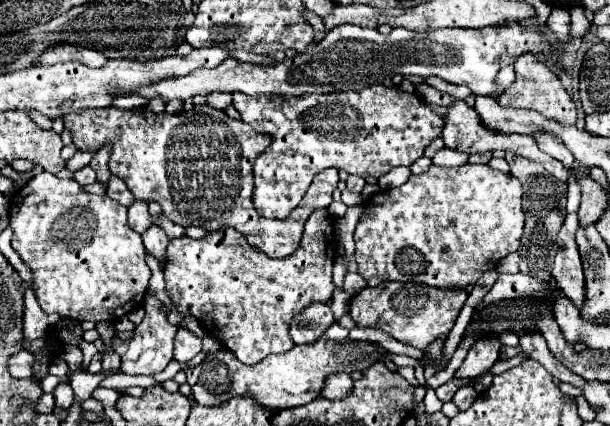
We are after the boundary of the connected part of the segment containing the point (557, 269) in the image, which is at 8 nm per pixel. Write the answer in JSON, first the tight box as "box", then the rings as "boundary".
{"box":[551,214,585,310],"boundary":[[[567,214],[557,236],[559,250],[555,254],[551,276],[555,278],[563,294],[581,310],[585,306],[585,276],[583,276],[583,264],[575,244],[577,228],[579,228],[577,214]]]}

